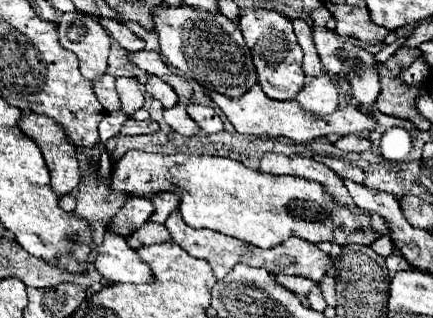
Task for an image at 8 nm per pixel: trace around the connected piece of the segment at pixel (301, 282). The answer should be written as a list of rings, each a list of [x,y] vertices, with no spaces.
[[[282,273],[276,275],[276,281],[278,281],[282,287],[290,289],[292,293],[304,295],[304,297],[316,287],[316,283],[310,281],[310,279],[306,279],[306,277],[290,277],[290,275],[282,275]]]

